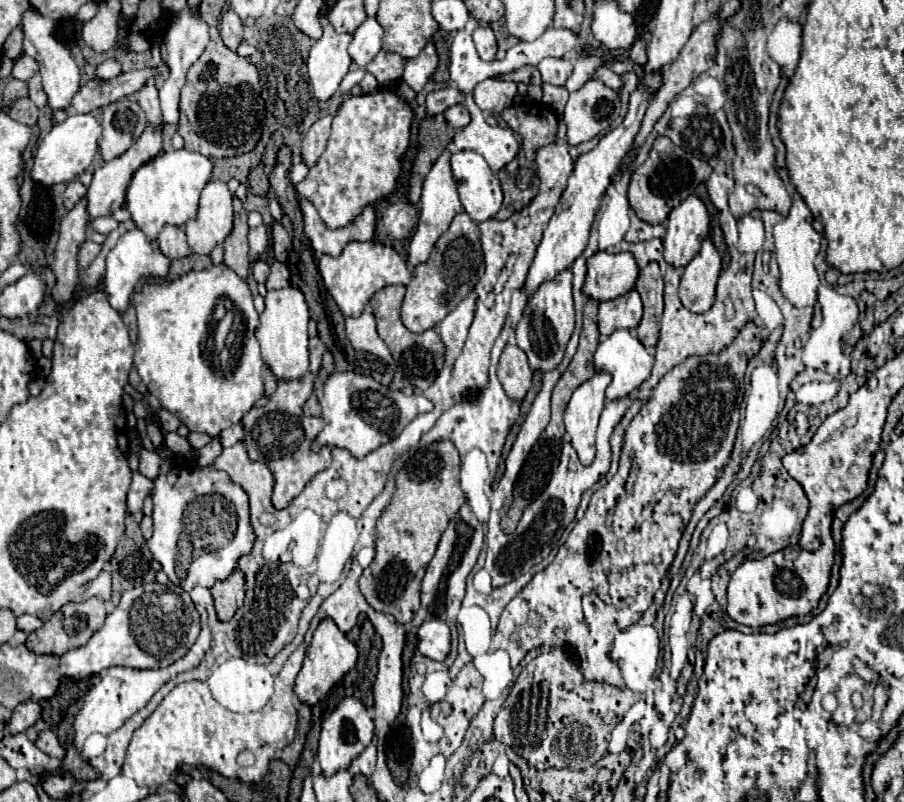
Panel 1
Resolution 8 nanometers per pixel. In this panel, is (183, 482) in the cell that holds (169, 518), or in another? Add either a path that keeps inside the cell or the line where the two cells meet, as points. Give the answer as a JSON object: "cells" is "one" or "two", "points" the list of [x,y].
{"cells":"one","points":[[175,500]]}

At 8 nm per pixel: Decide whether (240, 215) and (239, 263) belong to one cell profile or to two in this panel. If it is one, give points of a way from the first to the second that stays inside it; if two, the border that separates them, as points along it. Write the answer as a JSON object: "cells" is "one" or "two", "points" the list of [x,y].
{"cells":"one","points":[[237,239]]}

